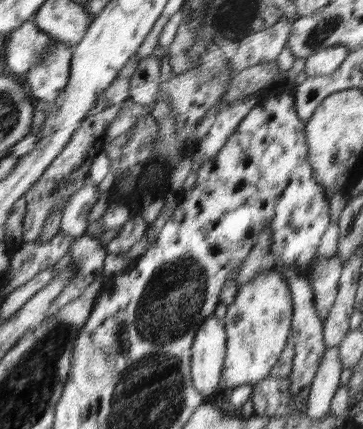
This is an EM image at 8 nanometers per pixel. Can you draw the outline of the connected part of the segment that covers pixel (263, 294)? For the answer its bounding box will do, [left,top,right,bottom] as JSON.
[216,270,293,396]

